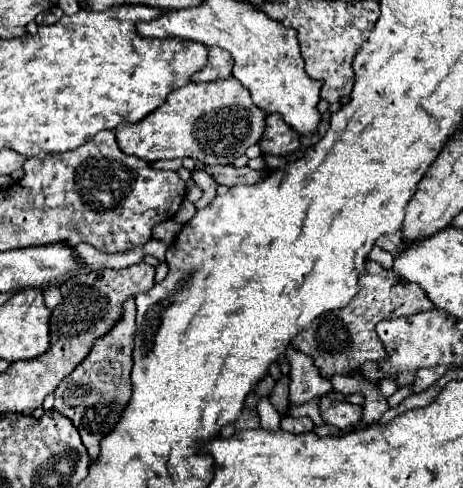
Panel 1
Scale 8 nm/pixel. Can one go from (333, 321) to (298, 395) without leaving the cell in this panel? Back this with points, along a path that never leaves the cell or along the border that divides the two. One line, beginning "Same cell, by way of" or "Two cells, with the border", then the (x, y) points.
Two cells, with the border (291, 345), (297, 351), (311, 356), (313, 363), (320, 369), (321, 375), (330, 379)

